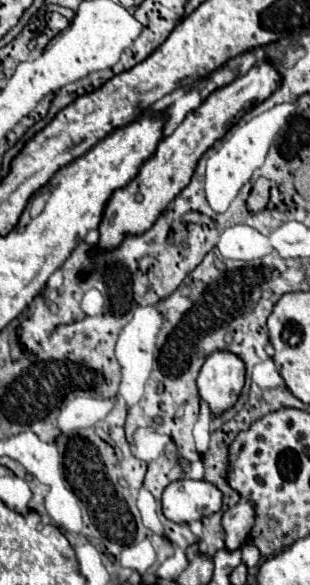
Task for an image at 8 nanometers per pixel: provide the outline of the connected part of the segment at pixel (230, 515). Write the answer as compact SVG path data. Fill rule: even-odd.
M240 500L234 508L228 508L222 516L222 528L226 532L226 550L238 550L250 528L254 526L254 506L252 502Z

